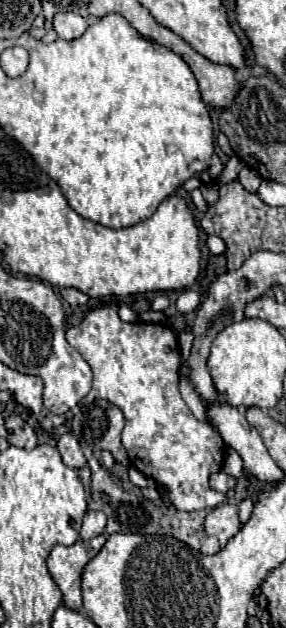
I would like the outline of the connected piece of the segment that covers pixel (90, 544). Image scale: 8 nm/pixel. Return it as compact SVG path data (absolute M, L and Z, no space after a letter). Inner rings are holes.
M105 535L93 537L89 541L75 541L73 545L55 545L55 549L47 557L47 569L53 581L57 583L63 605L71 611L81 611L83 597L81 597L81 571L83 567L101 551L105 545Z

